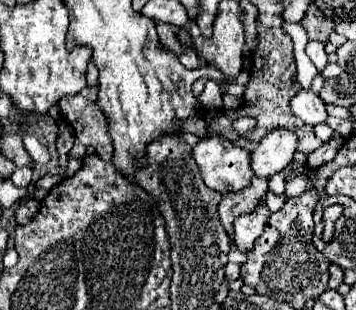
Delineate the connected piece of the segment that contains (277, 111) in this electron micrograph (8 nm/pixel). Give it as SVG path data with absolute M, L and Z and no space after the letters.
M262 26L262 36L258 36L258 46L252 54L252 78L246 86L244 94L244 104L238 108L238 116L254 116L256 118L256 128L248 132L244 138L250 142L260 142L268 132L286 128L298 136L298 150L304 154L314 152L316 148L322 146L322 140L316 138L314 128L304 124L300 118L296 118L288 106L288 100L300 90L300 84L296 80L296 62L292 56L292 40L282 28L264 28Z

